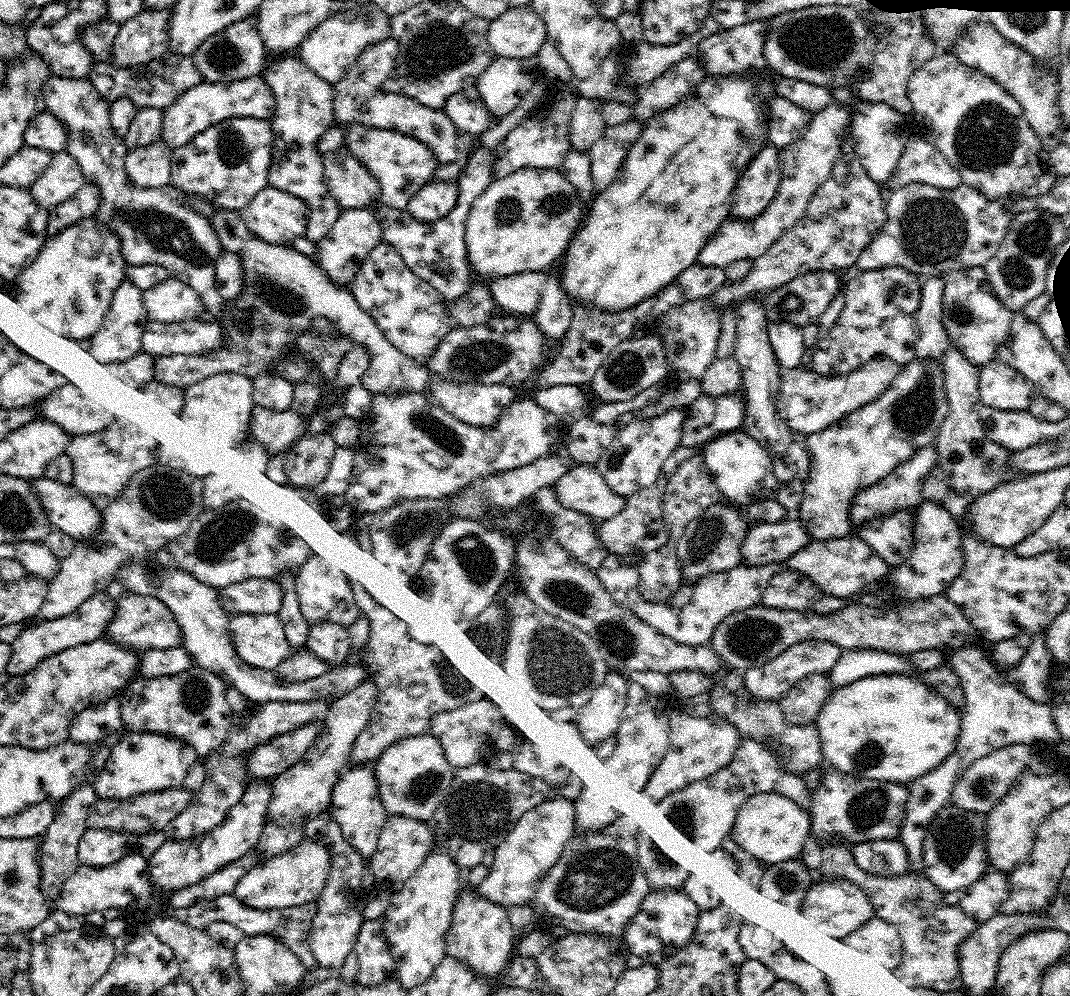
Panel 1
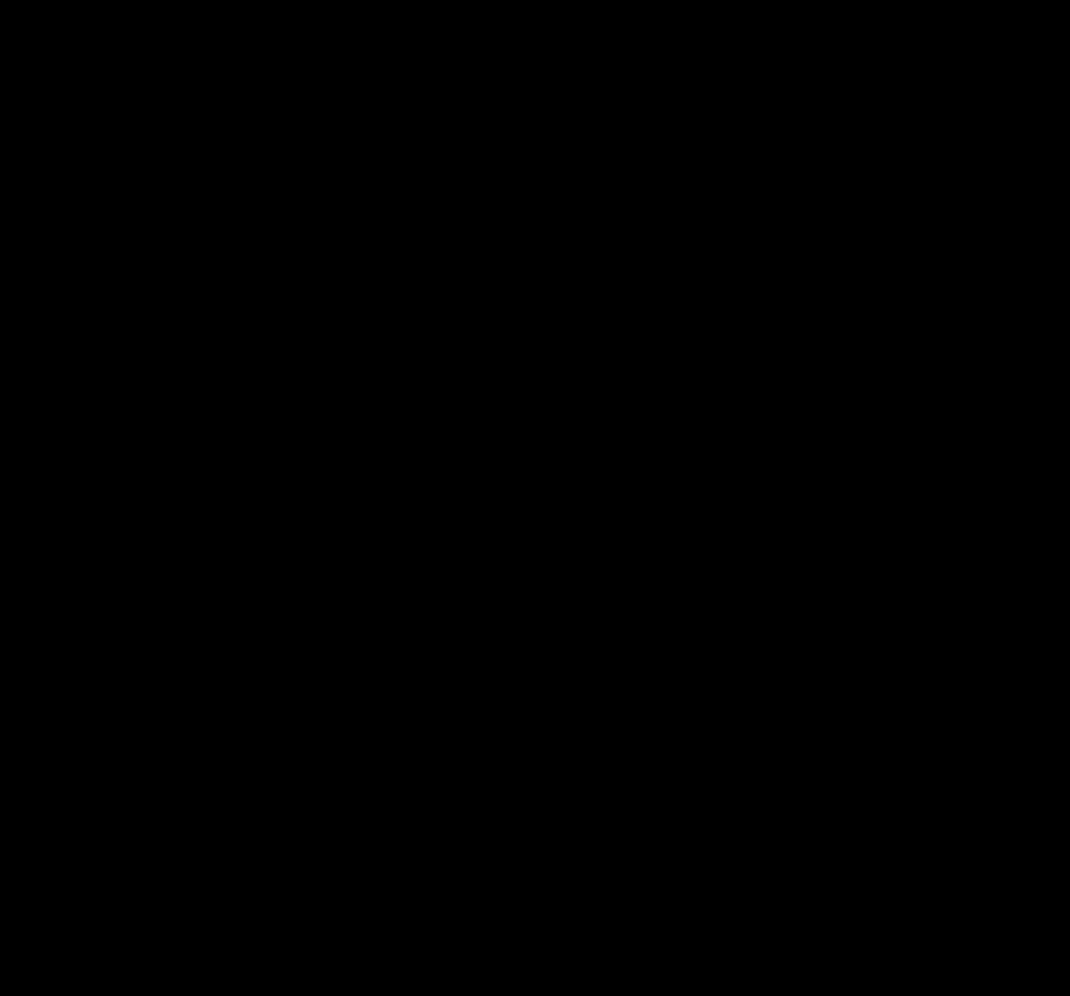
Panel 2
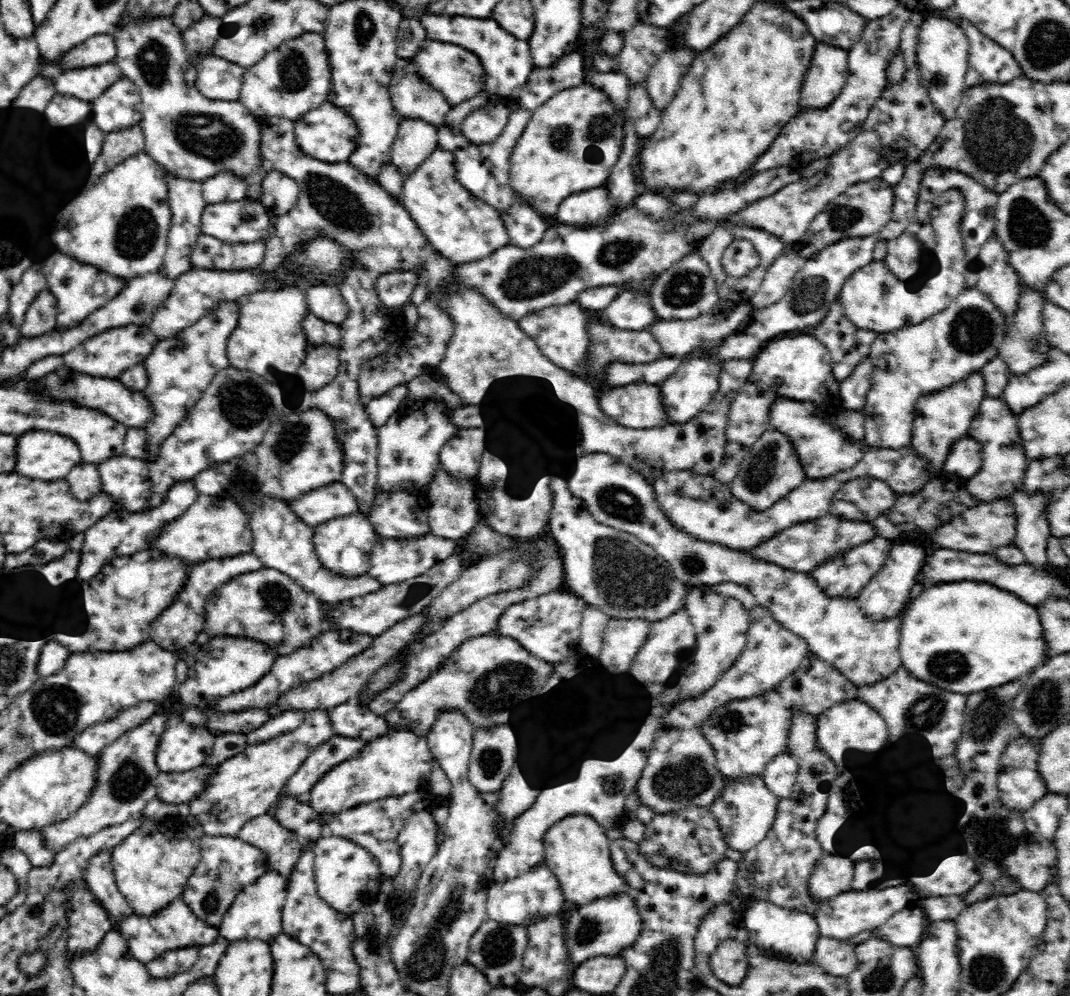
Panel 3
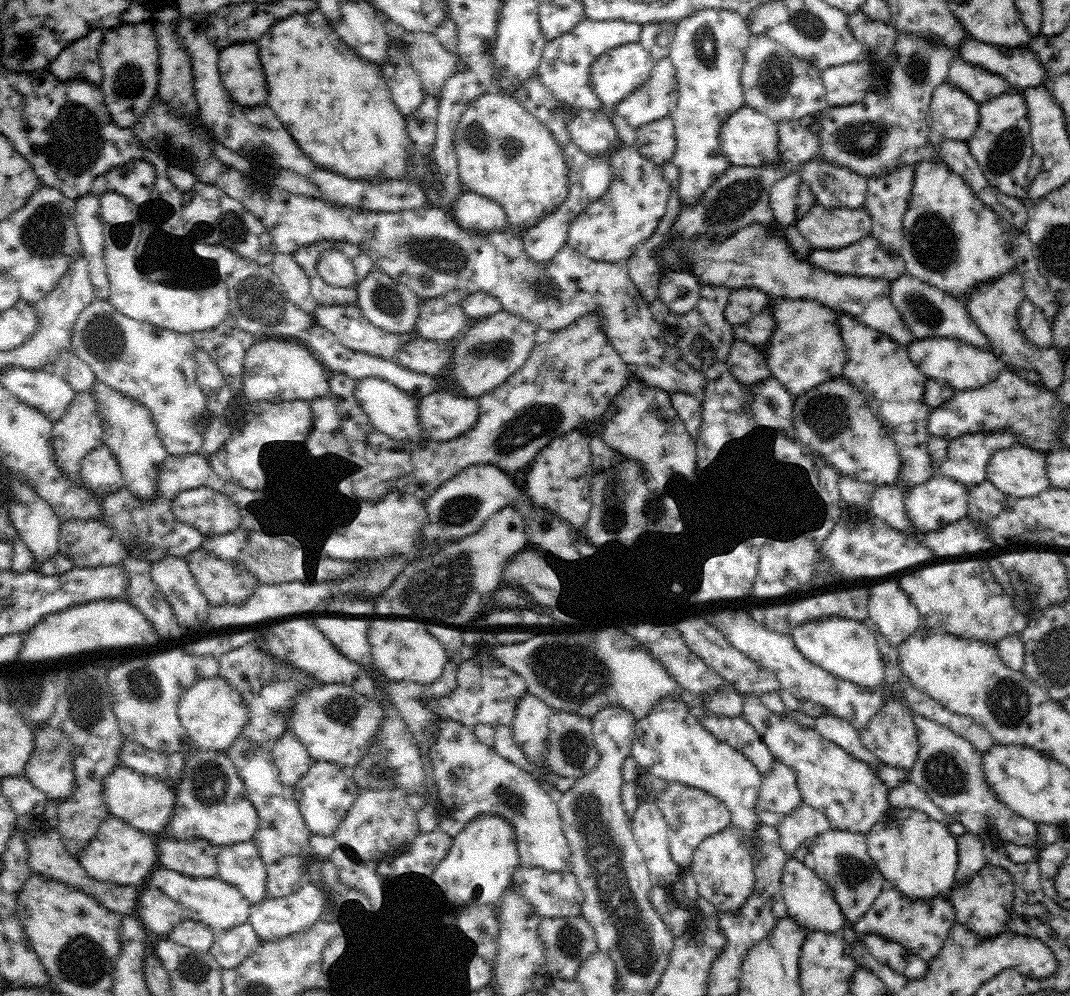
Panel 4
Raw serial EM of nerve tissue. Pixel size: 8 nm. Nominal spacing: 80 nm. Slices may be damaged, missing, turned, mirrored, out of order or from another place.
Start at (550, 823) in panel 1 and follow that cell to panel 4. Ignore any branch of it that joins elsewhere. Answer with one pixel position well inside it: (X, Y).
(472, 779)

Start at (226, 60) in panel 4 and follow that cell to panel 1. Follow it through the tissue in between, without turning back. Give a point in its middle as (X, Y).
(755, 189)

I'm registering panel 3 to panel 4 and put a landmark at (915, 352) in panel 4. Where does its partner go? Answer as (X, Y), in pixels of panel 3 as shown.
(155, 341)

